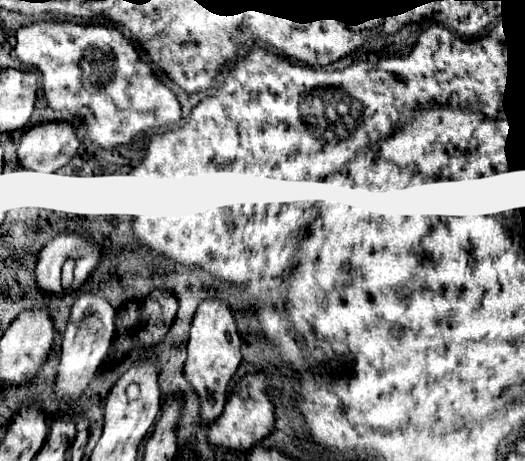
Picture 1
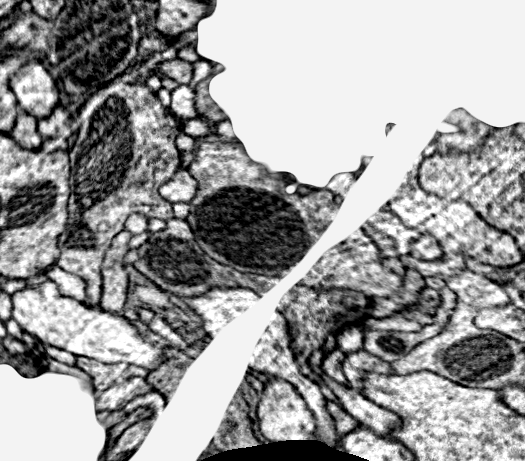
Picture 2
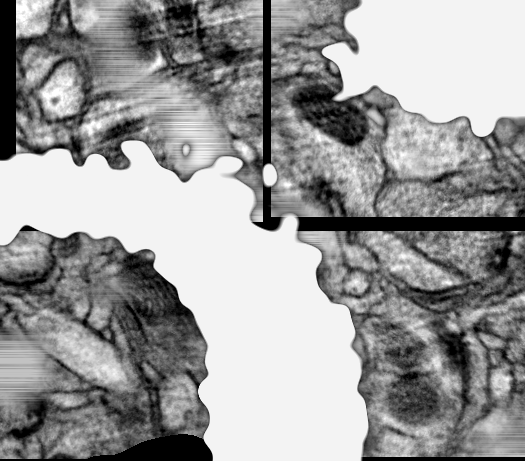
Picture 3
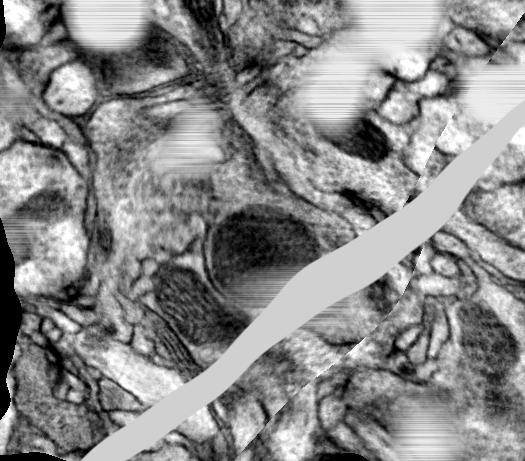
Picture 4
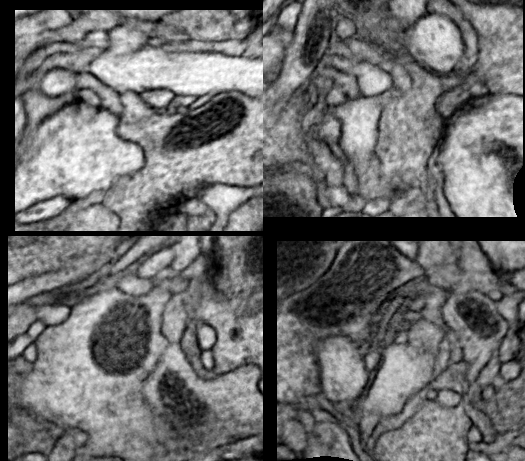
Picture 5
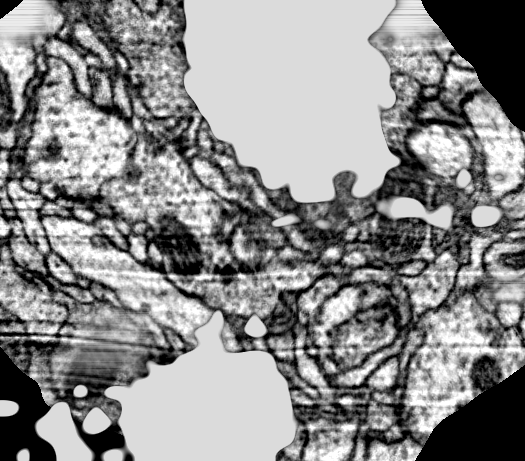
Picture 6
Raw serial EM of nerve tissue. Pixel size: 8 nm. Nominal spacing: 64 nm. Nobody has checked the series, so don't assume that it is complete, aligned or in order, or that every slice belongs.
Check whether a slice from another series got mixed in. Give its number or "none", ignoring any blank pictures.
1

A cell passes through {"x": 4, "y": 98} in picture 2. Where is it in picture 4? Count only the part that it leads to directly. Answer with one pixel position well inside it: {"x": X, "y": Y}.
{"x": 36, "y": 65}

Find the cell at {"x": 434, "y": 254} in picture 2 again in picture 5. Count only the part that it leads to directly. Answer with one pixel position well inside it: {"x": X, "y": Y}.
{"x": 163, "y": 259}

